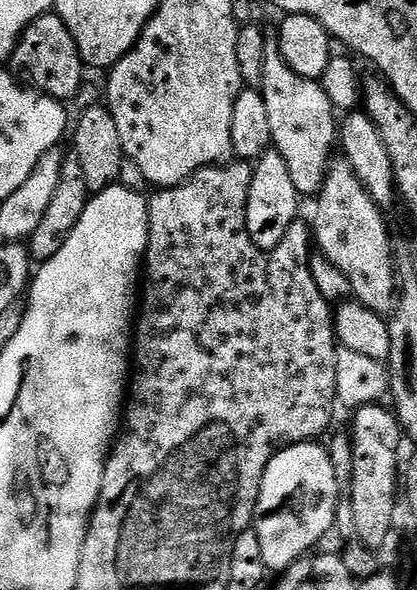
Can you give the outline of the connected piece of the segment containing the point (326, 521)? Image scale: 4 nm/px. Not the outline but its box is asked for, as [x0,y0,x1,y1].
[253,441,337,568]

